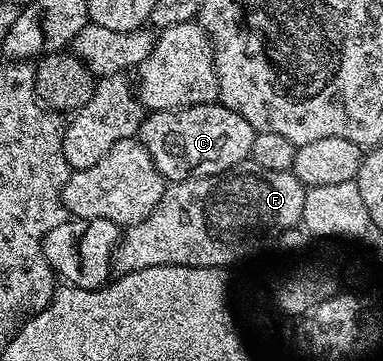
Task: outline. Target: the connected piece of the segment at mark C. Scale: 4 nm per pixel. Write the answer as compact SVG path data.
M202 102L199 106L182 106L180 110L155 110L152 111L141 122L139 141L145 147L146 152L153 156L153 163L157 169L165 172L168 166L178 162L185 166L184 173L189 176L200 176L210 172L222 174L233 166L240 166L251 155L251 144L253 143L254 129L243 116L239 116L233 110L217 102Z

